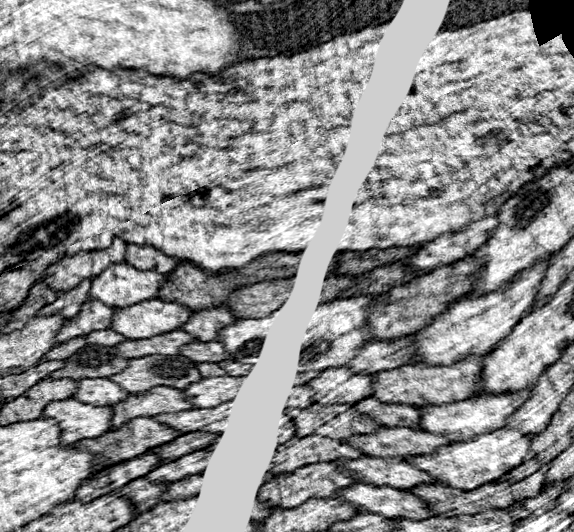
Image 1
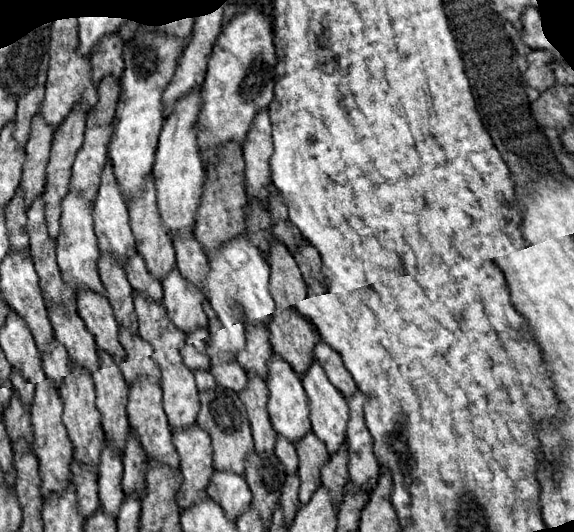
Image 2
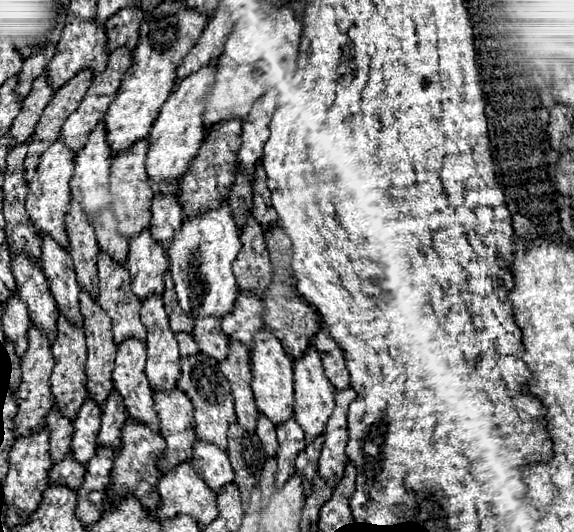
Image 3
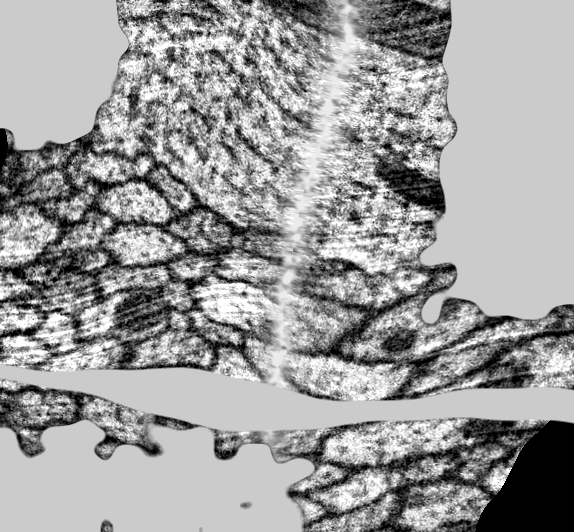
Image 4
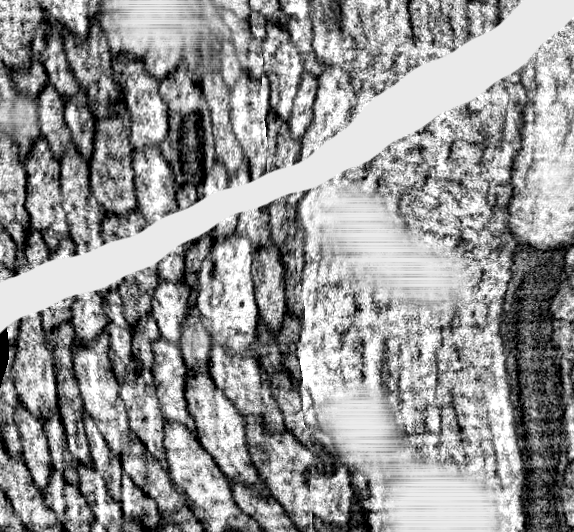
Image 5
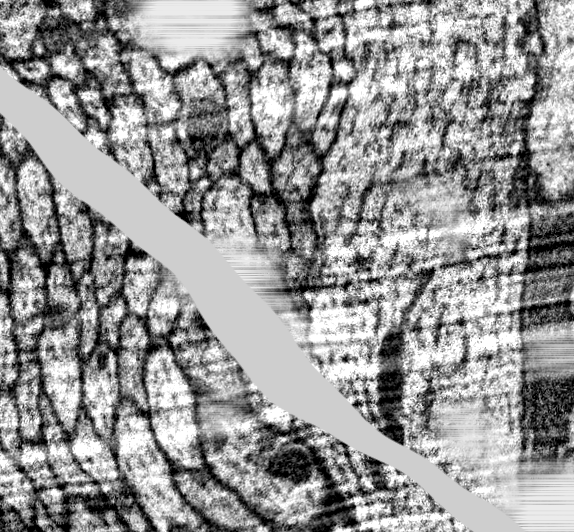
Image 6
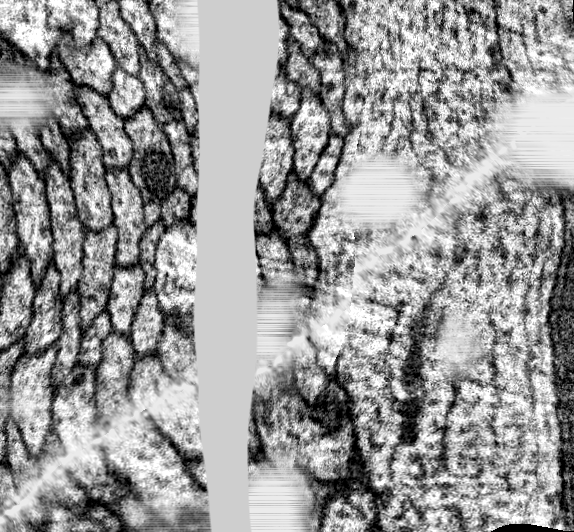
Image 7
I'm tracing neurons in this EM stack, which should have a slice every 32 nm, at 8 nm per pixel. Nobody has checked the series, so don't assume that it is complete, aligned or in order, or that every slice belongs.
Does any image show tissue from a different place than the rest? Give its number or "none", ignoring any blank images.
none

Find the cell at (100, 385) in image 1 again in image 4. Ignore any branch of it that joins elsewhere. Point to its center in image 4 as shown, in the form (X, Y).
(61, 333)

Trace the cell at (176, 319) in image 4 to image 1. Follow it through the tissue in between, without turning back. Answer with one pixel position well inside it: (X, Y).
(208, 369)

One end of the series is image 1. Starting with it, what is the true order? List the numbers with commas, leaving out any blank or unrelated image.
1, 3, 2, 5, 7, 6, 4

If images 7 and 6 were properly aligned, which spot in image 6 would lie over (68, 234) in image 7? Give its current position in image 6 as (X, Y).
(77, 231)

